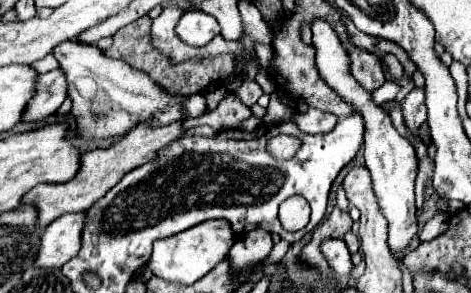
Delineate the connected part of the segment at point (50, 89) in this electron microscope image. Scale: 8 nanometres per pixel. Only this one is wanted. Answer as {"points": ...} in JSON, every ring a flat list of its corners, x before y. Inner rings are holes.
{"points":[[61,69,39,75,37,95,29,101,29,107,23,115,23,121,41,121,53,115,67,97,67,81]]}

